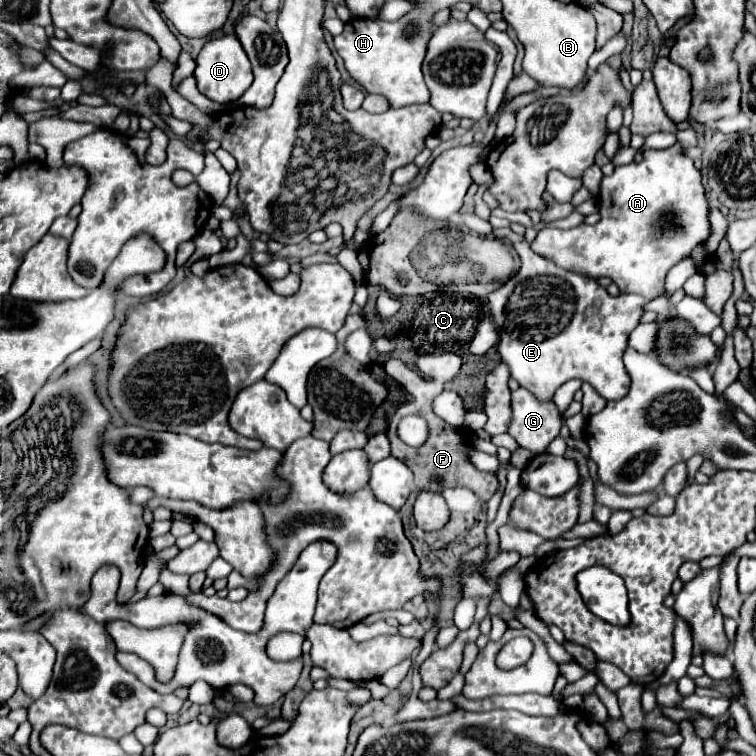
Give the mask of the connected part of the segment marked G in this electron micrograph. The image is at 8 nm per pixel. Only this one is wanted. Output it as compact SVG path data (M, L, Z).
M519 387L519 389L511 391L511 423L509 423L509 435L523 449L529 449L533 455L543 453L547 449L547 445L559 435L559 429L561 429L561 415L559 415L557 405L553 401L539 401L525 387Z

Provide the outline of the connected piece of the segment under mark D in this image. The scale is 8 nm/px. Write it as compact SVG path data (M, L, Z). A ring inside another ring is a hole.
M223 35L207 41L197 57L197 69L195 69L195 79L199 91L217 101L217 103L231 103L237 101L247 87L253 83L253 73L251 73L251 63L247 59L247 53L243 51L243 45L239 43L237 35Z

